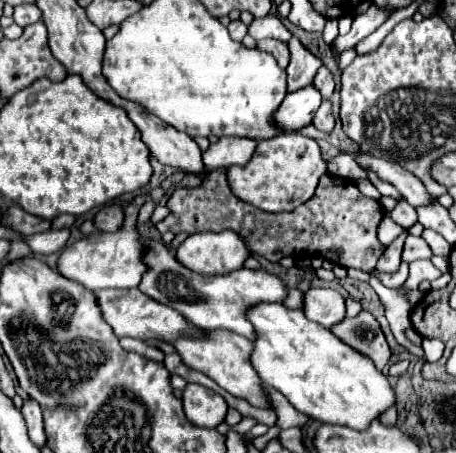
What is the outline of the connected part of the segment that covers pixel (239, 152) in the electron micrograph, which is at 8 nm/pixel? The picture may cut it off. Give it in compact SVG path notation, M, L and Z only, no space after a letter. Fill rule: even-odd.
M223 137L217 143L209 145L203 153L205 171L211 173L215 169L229 169L231 165L247 165L255 151L257 143L243 137Z

